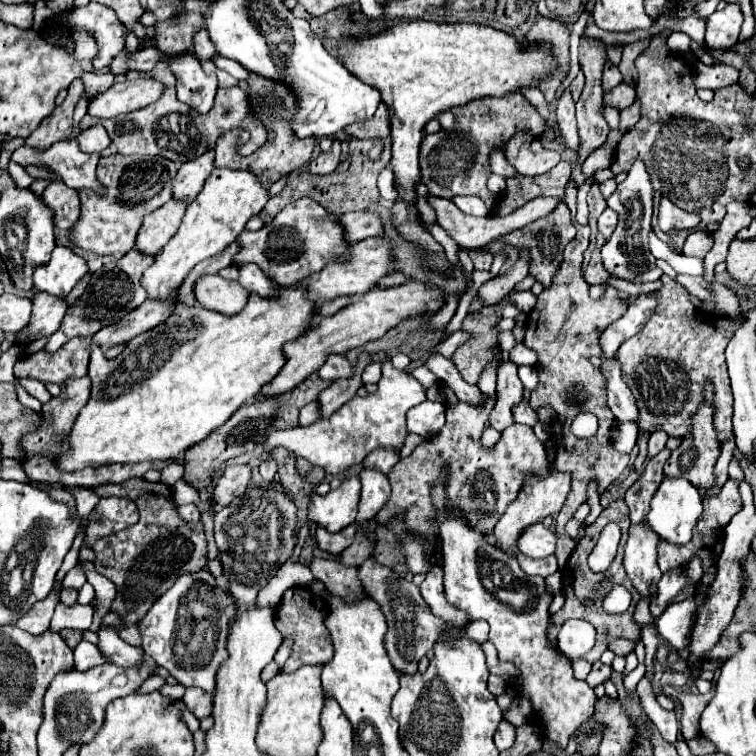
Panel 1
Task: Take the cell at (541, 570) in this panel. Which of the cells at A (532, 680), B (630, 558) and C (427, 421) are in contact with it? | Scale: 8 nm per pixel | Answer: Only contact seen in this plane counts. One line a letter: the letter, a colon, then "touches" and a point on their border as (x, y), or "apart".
A: touches (525, 571)
B: apart
C: apart

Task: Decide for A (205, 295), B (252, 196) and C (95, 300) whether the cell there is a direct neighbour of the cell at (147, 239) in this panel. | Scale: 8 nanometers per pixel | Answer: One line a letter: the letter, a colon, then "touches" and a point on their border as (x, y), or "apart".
A: apart
B: touches (175, 233)
C: touches (143, 252)

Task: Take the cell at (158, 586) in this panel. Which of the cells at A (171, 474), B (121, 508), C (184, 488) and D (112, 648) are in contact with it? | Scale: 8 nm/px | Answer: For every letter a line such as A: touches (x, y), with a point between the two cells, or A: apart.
A: touches (164, 484)
B: touches (125, 527)
C: touches (172, 498)
D: touches (125, 641)

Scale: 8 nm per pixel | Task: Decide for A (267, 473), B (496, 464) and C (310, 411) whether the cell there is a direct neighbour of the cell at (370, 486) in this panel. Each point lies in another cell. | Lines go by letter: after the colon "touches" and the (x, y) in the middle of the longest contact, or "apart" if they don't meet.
A: apart
B: touches (389, 496)
C: apart

